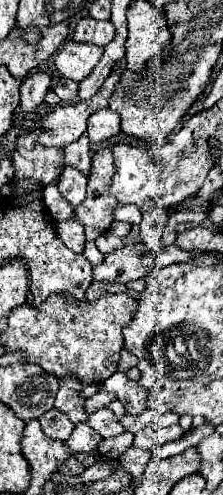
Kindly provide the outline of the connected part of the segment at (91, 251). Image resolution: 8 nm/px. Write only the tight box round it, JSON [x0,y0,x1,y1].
[83,241,105,265]

